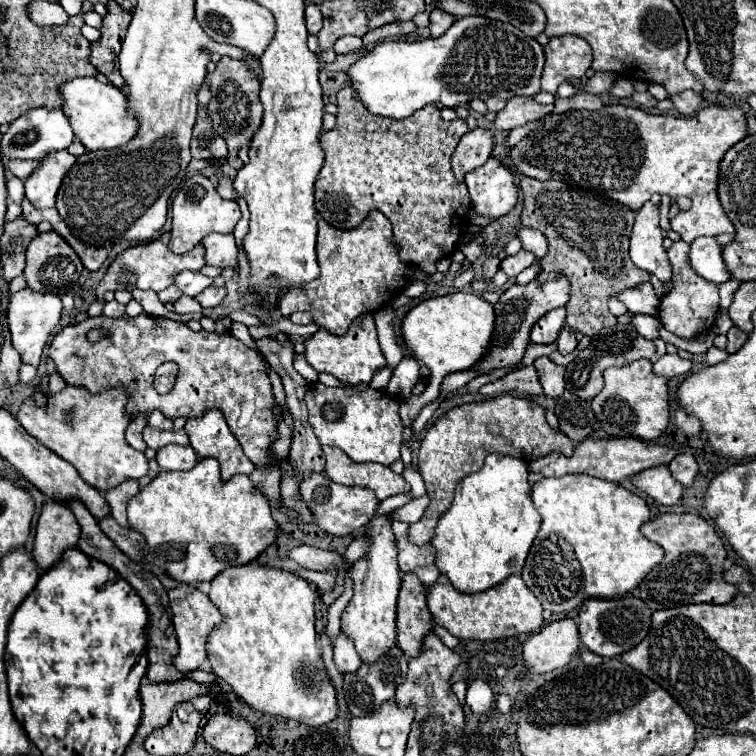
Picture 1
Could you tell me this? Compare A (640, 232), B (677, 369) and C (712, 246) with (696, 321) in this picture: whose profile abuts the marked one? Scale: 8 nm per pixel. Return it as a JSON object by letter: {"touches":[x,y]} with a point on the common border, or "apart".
{"A":{"touches":[669,264]},"B":"apart","C":{"touches":[697,272]}}

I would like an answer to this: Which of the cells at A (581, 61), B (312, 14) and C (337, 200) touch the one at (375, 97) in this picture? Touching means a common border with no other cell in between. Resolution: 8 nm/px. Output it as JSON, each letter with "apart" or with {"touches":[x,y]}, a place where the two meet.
{"A":{"touches":[543,68]},"B":"apart","C":{"touches":[384,116]}}

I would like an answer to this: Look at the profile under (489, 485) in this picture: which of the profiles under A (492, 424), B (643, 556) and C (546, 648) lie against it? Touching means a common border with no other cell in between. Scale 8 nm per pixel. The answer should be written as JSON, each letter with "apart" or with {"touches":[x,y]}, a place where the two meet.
{"A":{"touches":[470,474]},"B":{"touches":[537,531]},"C":"apart"}

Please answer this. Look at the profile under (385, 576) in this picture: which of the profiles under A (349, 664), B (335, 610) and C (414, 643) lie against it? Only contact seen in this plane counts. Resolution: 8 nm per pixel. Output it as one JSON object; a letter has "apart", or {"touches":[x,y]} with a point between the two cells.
{"A":{"touches":[353,644]},"B":{"touches":[348,602]},"C":{"touches":[395,609]}}

